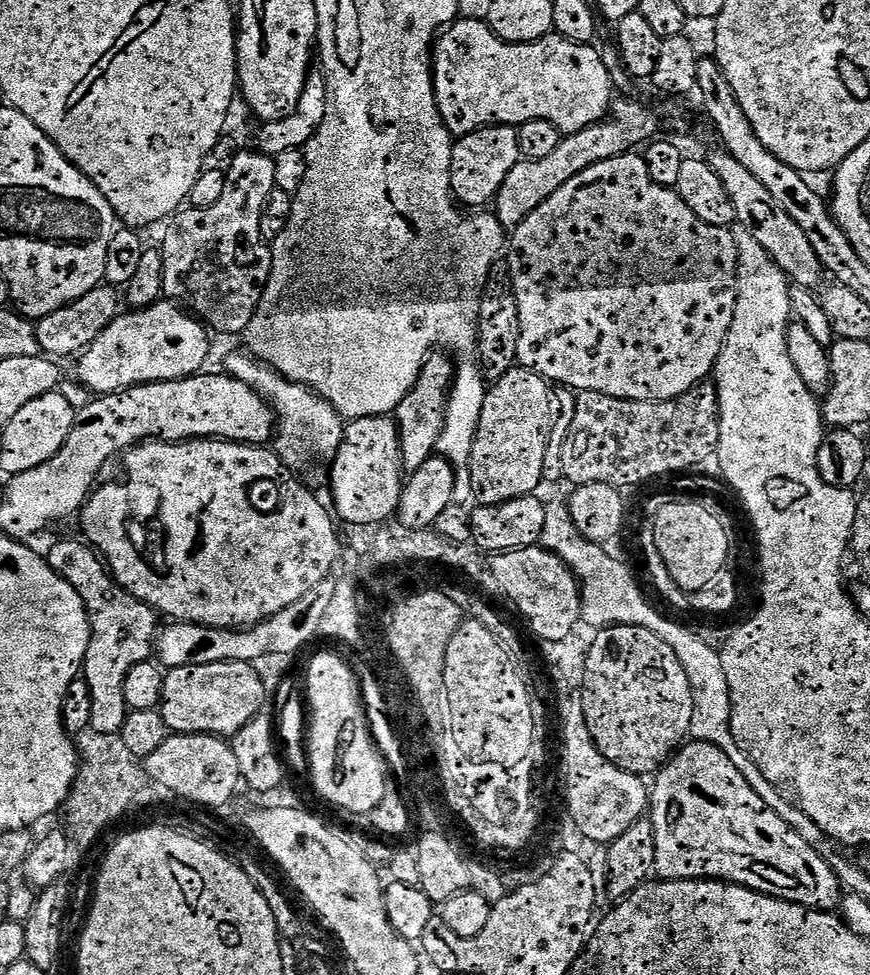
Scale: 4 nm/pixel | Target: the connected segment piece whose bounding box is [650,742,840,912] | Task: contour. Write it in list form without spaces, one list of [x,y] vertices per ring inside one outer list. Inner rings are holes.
[[[688,742],[655,773],[650,784],[650,819],[654,826],[655,875],[665,880],[718,880],[741,884],[791,904],[801,904],[818,912],[832,912],[840,904],[840,880],[837,869],[830,867],[738,774],[738,766],[713,744]]]

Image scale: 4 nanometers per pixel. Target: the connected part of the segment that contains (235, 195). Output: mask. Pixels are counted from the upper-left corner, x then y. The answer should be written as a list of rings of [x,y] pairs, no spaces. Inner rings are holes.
[[[241,149],[225,171],[227,178],[226,187],[223,190],[222,197],[212,207],[193,208],[189,207],[177,213],[171,221],[172,226],[169,228],[160,251],[163,254],[163,290],[164,296],[174,302],[183,304],[191,313],[194,313],[203,323],[211,330],[218,331],[222,334],[238,334],[245,333],[250,322],[253,320],[254,314],[260,307],[262,294],[265,292],[266,282],[273,268],[272,247],[269,241],[262,238],[261,216],[262,210],[265,208],[266,198],[275,188],[274,182],[274,158],[259,151]]]

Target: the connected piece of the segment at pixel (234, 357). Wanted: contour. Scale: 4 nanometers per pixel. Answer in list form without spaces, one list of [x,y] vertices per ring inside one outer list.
[[[244,350],[230,353],[224,360],[223,371],[235,380],[246,382],[246,386],[250,386],[272,405],[278,417],[278,440],[280,436],[281,448],[279,451],[285,457],[288,455],[292,460],[312,460],[317,456],[318,459],[328,462],[336,455],[344,437],[346,424],[336,413],[334,406],[330,406],[330,402],[326,402],[303,384],[287,380],[268,364],[263,364]]]

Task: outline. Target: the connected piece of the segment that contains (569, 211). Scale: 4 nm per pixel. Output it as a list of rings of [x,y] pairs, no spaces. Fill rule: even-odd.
[[[625,154],[606,162],[598,162],[582,174],[570,178],[562,190],[554,190],[534,214],[530,214],[515,228],[510,236],[512,260],[510,275],[518,298],[520,337],[518,338],[518,364],[521,368],[533,368],[536,373],[556,386],[571,388],[577,393],[601,392],[614,398],[627,400],[672,400],[683,392],[689,392],[697,384],[707,381],[716,367],[716,360],[724,351],[724,343],[736,309],[736,237],[727,228],[710,226],[682,202],[671,187],[664,188],[654,182],[643,155]]]

